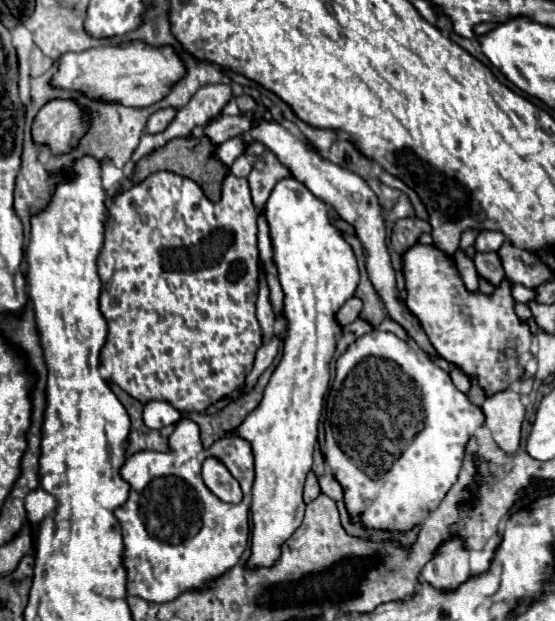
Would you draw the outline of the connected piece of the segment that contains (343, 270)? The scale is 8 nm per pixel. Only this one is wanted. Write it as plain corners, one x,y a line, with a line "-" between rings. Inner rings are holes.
294,177
280,179
266,201
266,219
270,225
270,237
274,247
274,261
278,267
278,277
284,289
284,317
288,321
288,337
284,339
284,355
276,367
270,383
264,389
264,397
258,407
236,427
236,435
246,439
252,447
256,459
256,479
252,487
252,557
250,567
268,567
280,555
280,545
300,527
304,517
304,479
312,469
314,445
318,441
318,423
322,415
324,395
330,383
330,359
336,349
336,335
340,325
336,323
336,311
348,301
358,287
360,271
352,247
344,241
340,231
330,223
328,209
322,199
316,199
300,181

